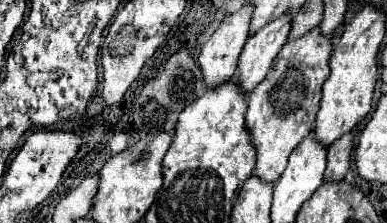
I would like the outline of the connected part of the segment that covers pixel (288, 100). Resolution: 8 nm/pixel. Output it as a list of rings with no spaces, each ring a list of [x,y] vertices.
[[[315,27],[303,37],[287,41],[281,53],[277,53],[267,77],[251,91],[247,99],[249,113],[245,115],[245,119],[253,133],[253,143],[257,147],[255,173],[259,173],[259,177],[263,177],[265,181],[279,179],[279,175],[287,167],[291,151],[313,129],[321,101],[321,87],[329,77],[327,63],[331,51],[331,37],[323,35],[321,29]]]

